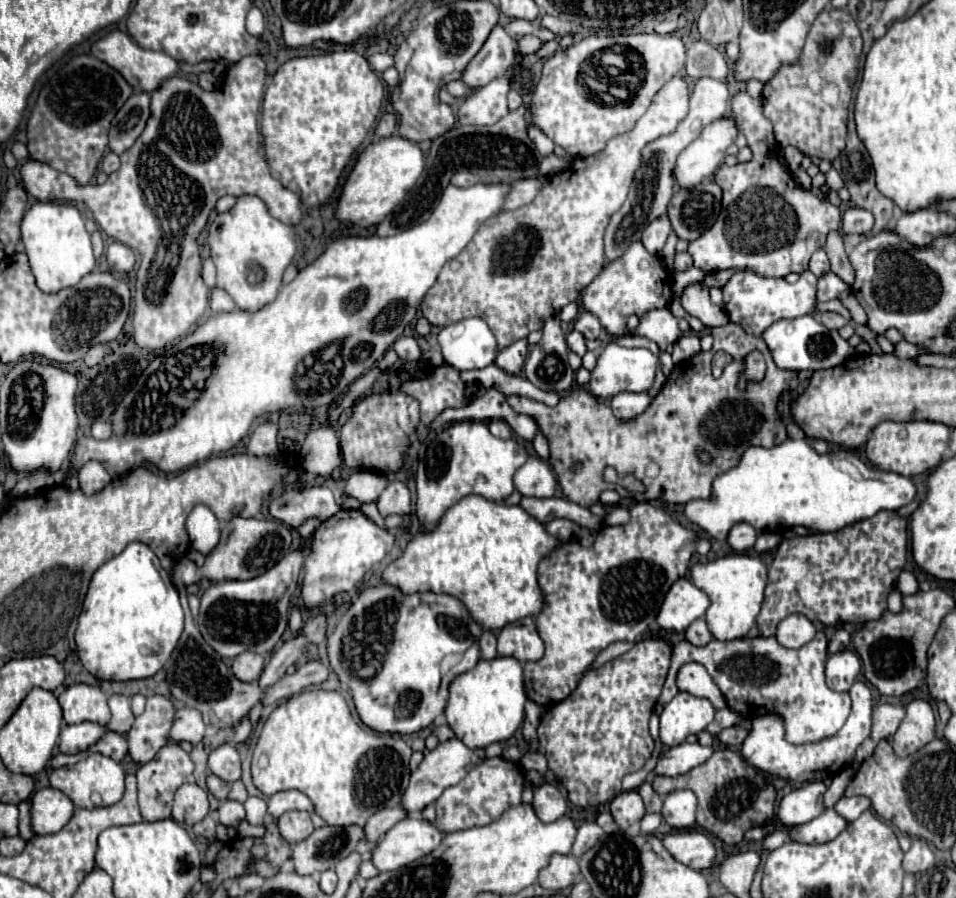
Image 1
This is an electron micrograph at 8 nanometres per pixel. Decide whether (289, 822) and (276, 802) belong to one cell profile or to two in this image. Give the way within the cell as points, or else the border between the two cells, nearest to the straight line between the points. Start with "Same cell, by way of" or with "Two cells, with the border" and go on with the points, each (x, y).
Two cells, with the border (278, 820), (284, 813), (287, 813), (288, 811), (309, 811), (311, 813), (311, 818), (315, 828)

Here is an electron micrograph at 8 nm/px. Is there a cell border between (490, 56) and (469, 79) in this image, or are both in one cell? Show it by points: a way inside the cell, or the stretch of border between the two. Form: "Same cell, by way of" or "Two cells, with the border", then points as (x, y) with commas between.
Same cell, by way of (476, 73)

